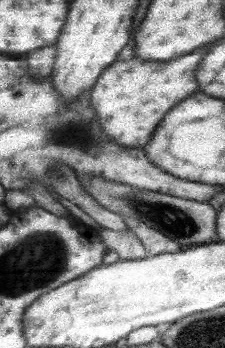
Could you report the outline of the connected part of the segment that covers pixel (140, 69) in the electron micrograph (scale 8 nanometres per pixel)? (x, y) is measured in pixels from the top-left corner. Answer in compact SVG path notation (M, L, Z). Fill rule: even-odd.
M208 49L192 53L192 57L180 57L178 61L144 61L130 59L115 61L109 65L92 88L92 107L100 119L100 125L108 137L128 147L144 147L162 117L176 105L198 91L194 69Z

